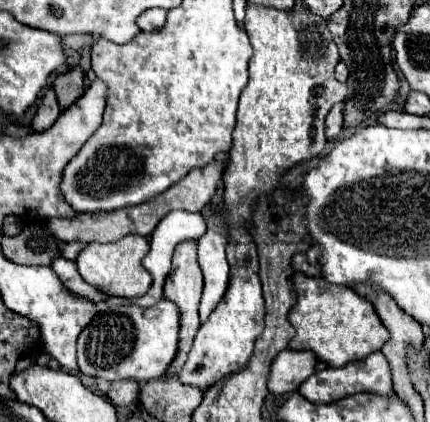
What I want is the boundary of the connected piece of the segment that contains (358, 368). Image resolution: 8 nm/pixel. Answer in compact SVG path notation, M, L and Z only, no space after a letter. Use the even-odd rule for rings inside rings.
M372 352L364 360L350 362L346 366L338 368L338 370L324 368L320 372L314 372L308 380L304 380L300 384L298 392L314 404L332 404L332 402L338 402L346 396L354 396L358 392L370 392L370 394L378 394L378 396L392 396L394 394L392 372L390 372L390 366L388 366L388 360L384 358L384 354L382 352Z

